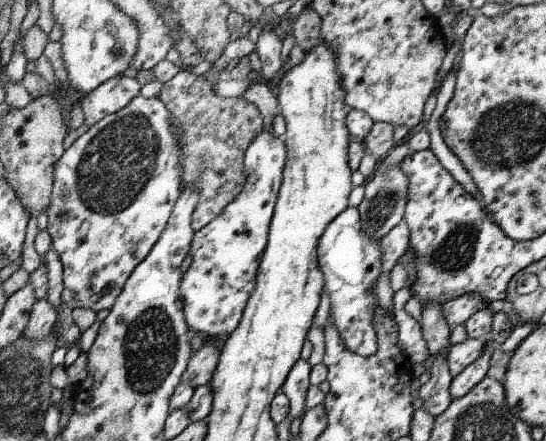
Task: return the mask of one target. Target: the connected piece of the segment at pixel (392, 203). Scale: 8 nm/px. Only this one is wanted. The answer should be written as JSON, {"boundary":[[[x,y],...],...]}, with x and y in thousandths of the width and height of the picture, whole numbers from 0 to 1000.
{"boundary":[[[733,374],[683,392],[683,406],[668,420],[665,456],[654,472],[663,522],[674,535],[696,546],[740,497],[745,431],[747,406]]]}

